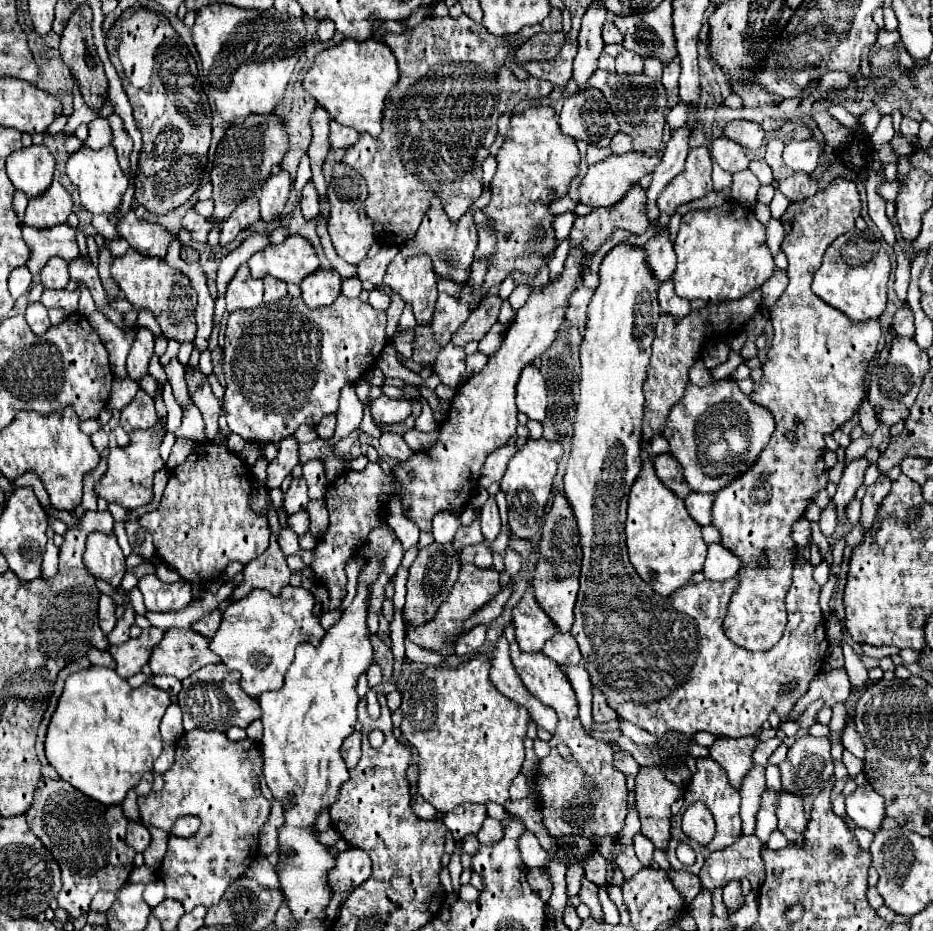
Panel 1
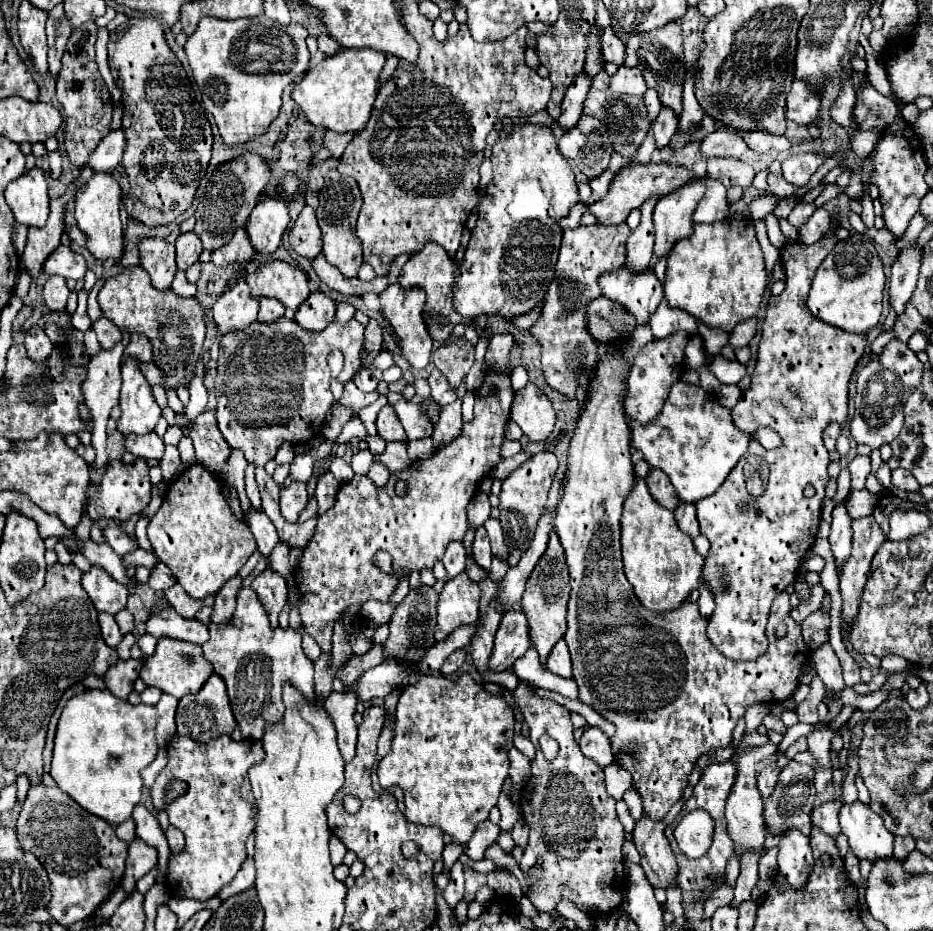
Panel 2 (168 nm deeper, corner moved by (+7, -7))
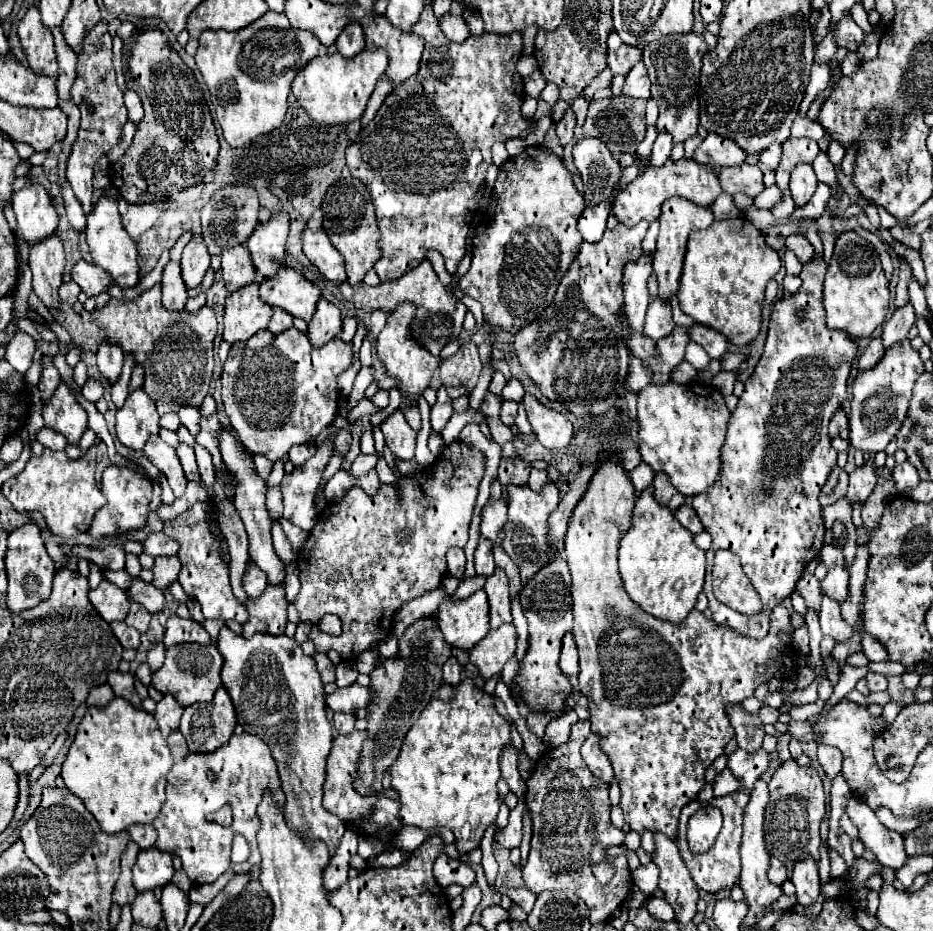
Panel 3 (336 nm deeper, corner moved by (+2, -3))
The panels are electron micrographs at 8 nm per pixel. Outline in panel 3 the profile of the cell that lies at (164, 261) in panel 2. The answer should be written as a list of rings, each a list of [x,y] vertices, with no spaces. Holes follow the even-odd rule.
[[[173,261],[167,263],[161,287],[163,287],[163,305],[165,305],[165,309],[183,311],[185,303],[187,303],[187,289],[185,289],[185,283],[181,279],[179,263],[173,263]]]

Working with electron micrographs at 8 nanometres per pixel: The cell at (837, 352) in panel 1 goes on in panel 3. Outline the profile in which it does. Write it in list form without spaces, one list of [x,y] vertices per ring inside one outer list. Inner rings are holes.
[[[815,257],[811,263],[803,265],[801,289],[791,295],[787,301],[777,301],[769,319],[769,335],[765,343],[765,351],[755,367],[755,373],[749,381],[745,381],[745,391],[737,403],[737,409],[731,413],[729,429],[725,443],[721,447],[721,475],[719,479],[705,491],[693,497],[691,507],[701,519],[705,531],[711,535],[713,545],[707,551],[707,577],[705,577],[705,595],[709,597],[709,609],[713,611],[713,621],[721,623],[745,637],[761,639],[769,631],[769,611],[783,603],[795,591],[797,581],[803,575],[803,569],[809,561],[813,561],[821,547],[825,525],[819,507],[819,493],[825,485],[831,469],[837,465],[837,451],[831,447],[831,439],[827,435],[827,425],[831,415],[845,401],[845,383],[851,371],[851,361],[857,355],[857,345],[843,331],[829,329],[825,325],[825,309],[823,309],[823,277],[825,277],[825,261]],[[795,309],[805,309],[805,319],[799,321],[795,317]],[[757,471],[763,471],[767,489],[761,489],[755,477]],[[729,549],[739,555],[743,573],[747,573],[755,591],[759,593],[765,611],[753,617],[743,617],[741,613],[725,607],[713,597],[711,591],[711,567],[715,551]]]

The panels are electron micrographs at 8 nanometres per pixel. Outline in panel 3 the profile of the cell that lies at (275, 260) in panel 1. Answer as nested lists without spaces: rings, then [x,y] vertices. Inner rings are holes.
[[[287,267],[279,269],[279,273],[267,283],[263,281],[259,295],[267,305],[279,307],[289,315],[303,319],[305,323],[311,321],[321,297],[319,289],[311,281]]]

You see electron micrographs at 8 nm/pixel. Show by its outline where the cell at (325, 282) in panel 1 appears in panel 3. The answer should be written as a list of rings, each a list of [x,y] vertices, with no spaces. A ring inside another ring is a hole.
[[[321,299],[317,303],[317,311],[309,323],[309,331],[307,331],[307,337],[311,341],[313,347],[323,347],[325,343],[329,343],[331,339],[335,339],[343,329],[343,323],[341,323],[341,313],[339,309]]]

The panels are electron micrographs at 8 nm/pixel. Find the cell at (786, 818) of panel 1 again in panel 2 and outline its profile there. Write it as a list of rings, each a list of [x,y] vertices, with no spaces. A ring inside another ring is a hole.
[[[790,829],[790,831],[784,831],[778,839],[780,839],[778,843],[780,873],[790,881],[790,885],[804,887],[814,867],[814,857],[808,845],[808,837],[798,829]]]

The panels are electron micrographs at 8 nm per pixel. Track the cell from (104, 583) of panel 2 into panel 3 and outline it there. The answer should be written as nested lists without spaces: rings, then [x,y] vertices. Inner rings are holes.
[[[103,581],[97,589],[89,591],[89,601],[107,623],[123,621],[127,617],[129,611],[127,593],[121,591],[111,581]]]

